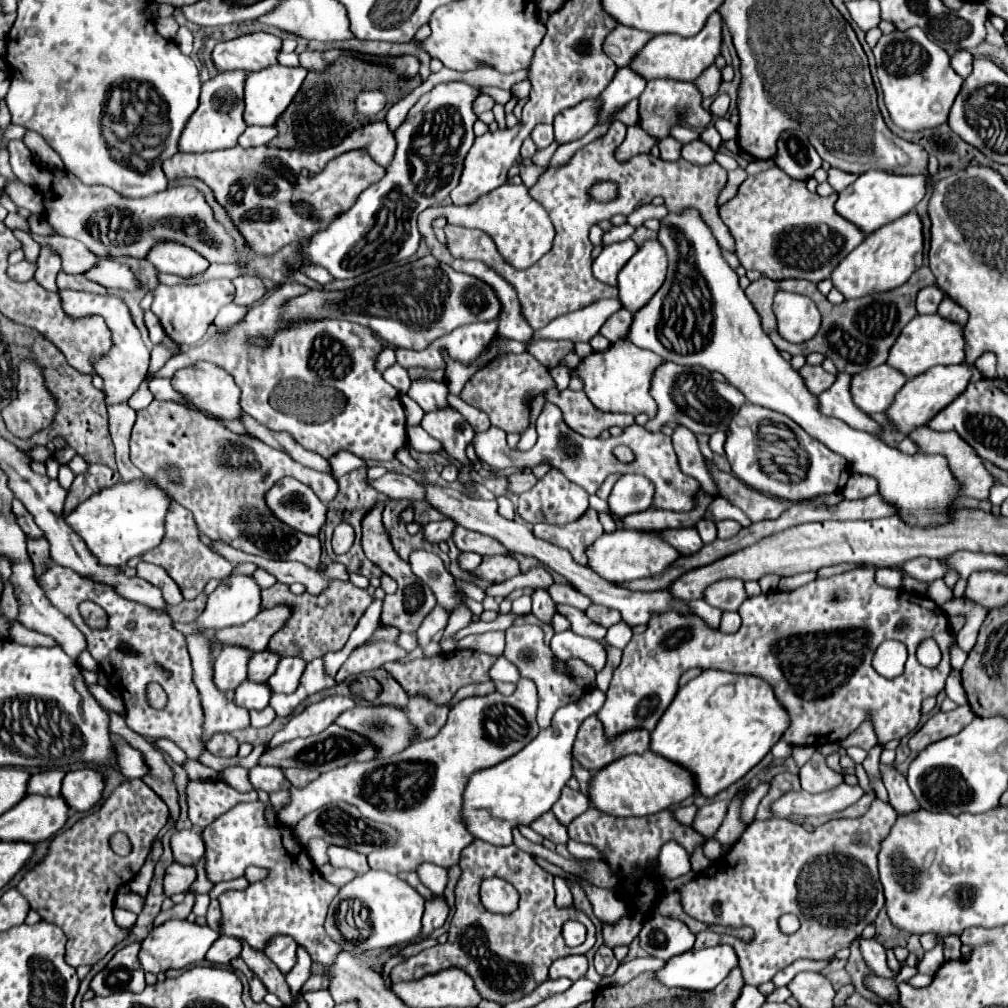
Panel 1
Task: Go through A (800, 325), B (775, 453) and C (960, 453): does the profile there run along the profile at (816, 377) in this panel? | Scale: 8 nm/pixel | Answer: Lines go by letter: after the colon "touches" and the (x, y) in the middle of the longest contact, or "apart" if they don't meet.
A: apart
B: apart
C: apart

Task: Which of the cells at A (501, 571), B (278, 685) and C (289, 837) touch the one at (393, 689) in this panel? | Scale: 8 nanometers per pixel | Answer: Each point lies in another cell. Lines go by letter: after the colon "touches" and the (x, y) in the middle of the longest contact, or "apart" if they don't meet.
A: apart
B: apart
C: apart

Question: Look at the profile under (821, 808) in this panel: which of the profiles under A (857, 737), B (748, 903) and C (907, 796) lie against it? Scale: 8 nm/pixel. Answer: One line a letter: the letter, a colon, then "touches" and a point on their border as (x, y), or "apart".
A: apart
B: touches (780, 818)
C: apart

